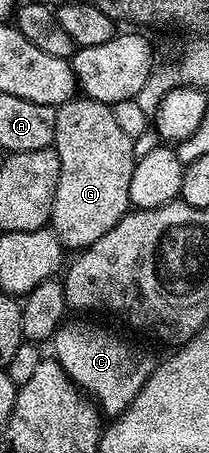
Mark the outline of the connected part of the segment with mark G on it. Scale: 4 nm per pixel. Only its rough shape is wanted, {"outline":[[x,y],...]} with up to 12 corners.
{"outline":[[109,104],[56,108],[50,230],[79,252],[130,210],[134,140]]}

